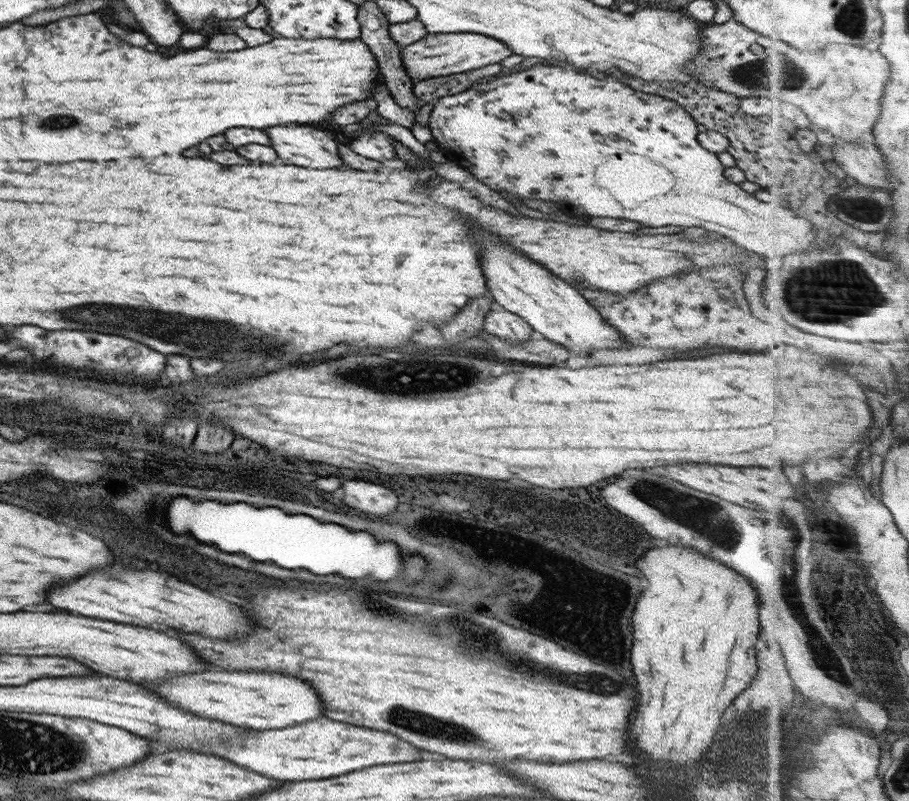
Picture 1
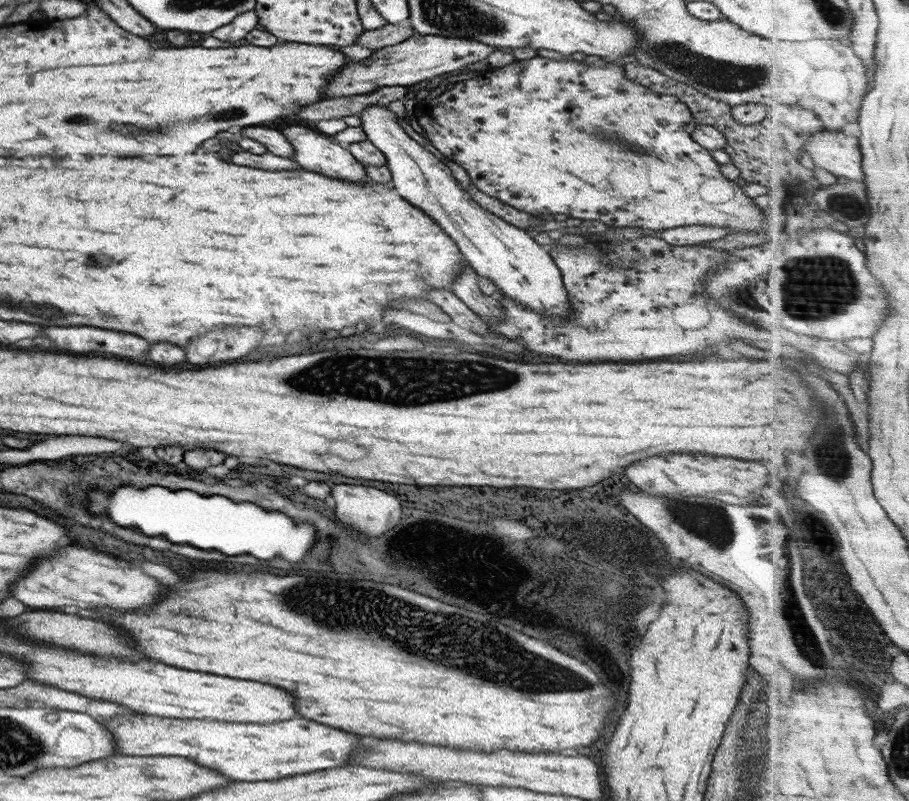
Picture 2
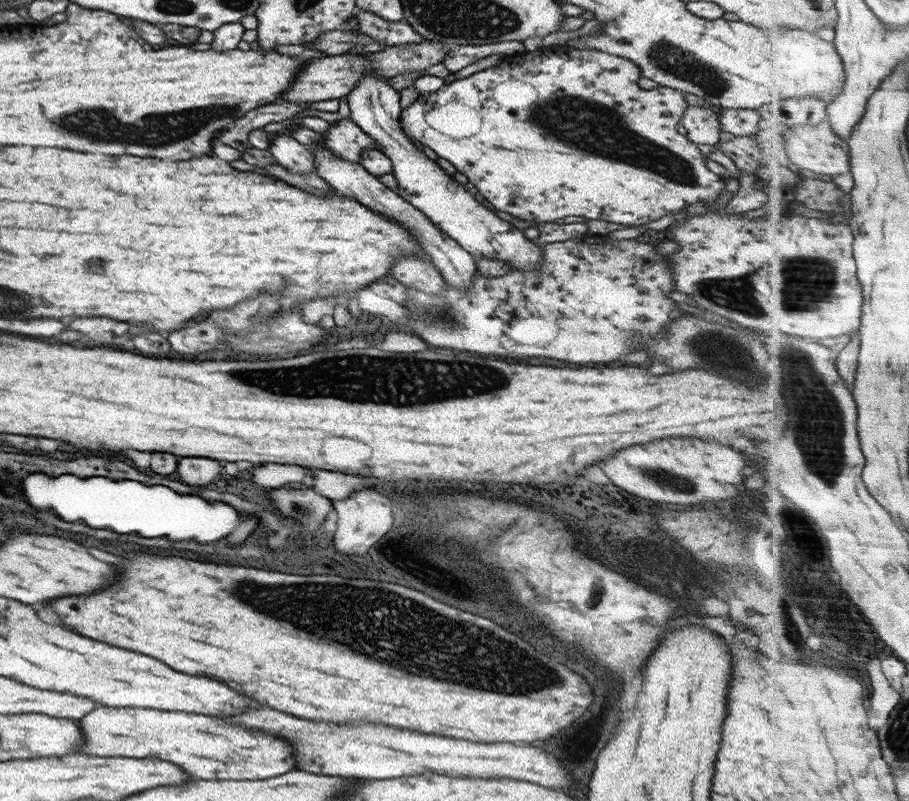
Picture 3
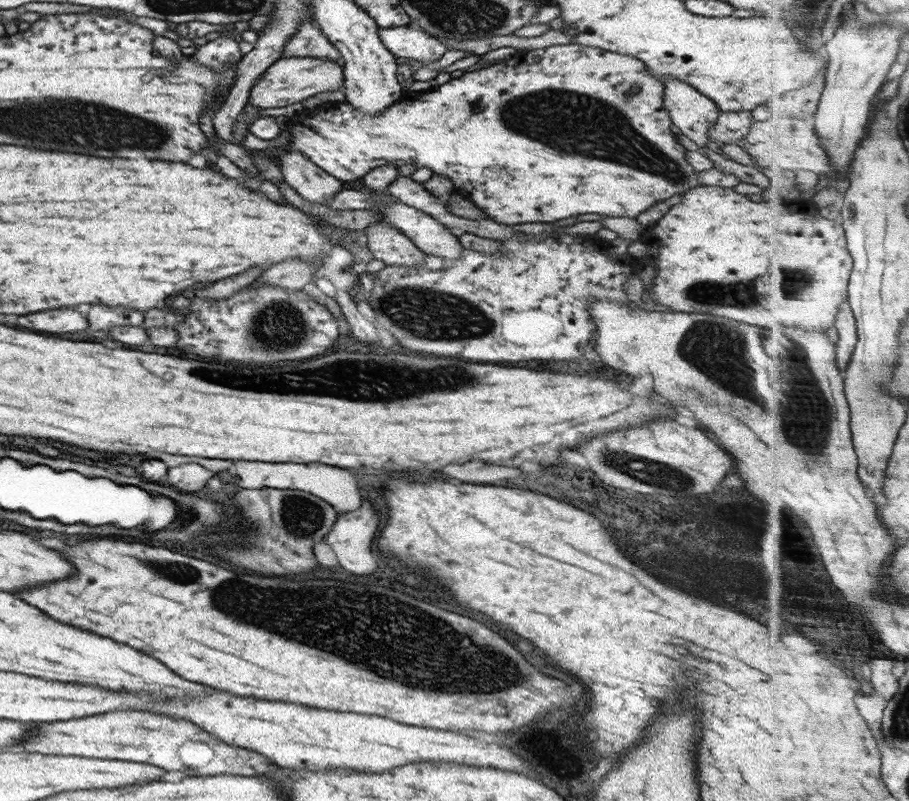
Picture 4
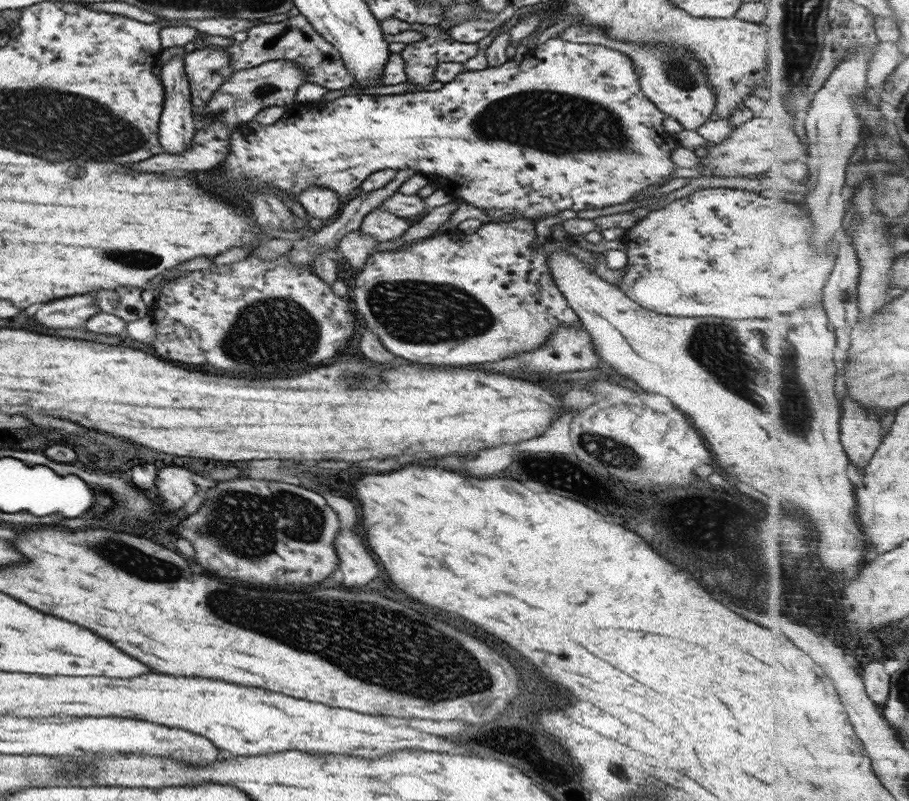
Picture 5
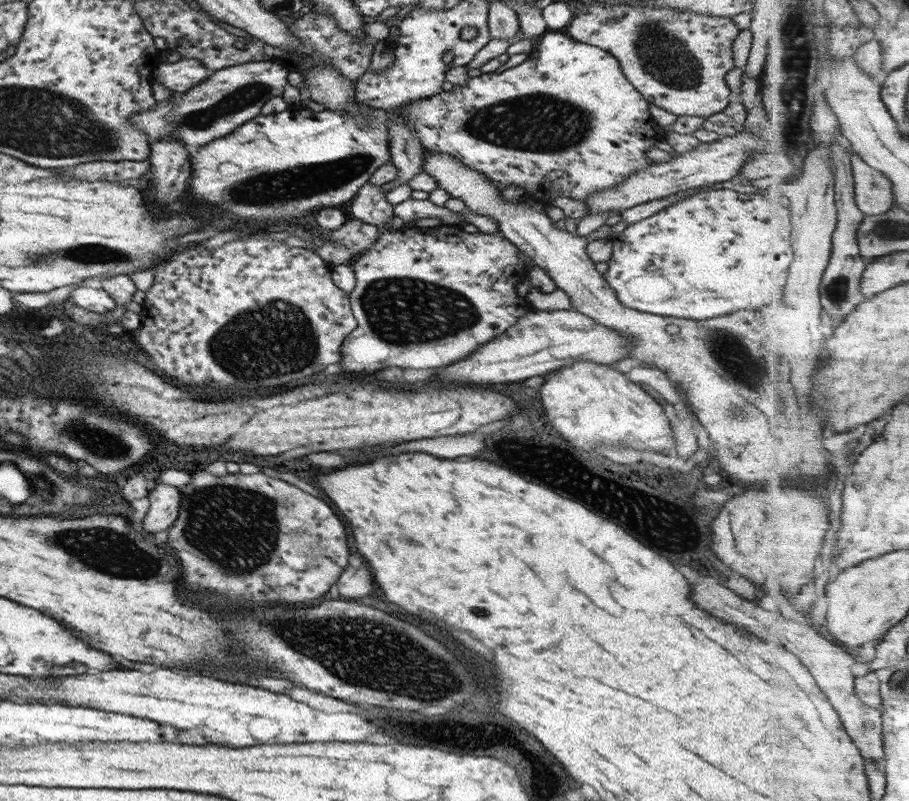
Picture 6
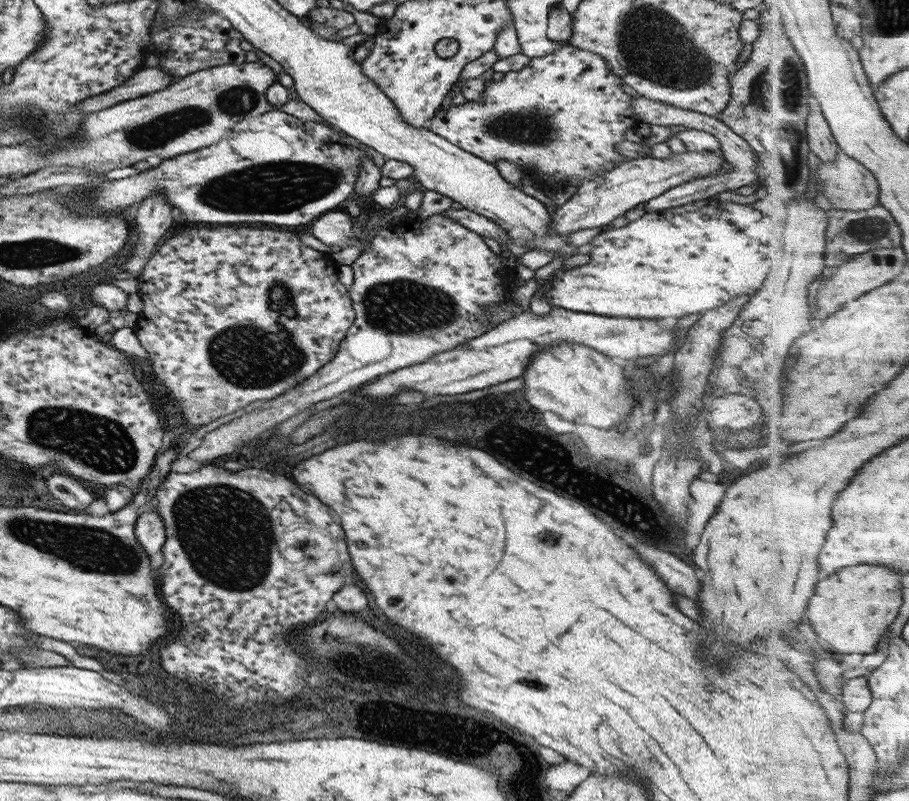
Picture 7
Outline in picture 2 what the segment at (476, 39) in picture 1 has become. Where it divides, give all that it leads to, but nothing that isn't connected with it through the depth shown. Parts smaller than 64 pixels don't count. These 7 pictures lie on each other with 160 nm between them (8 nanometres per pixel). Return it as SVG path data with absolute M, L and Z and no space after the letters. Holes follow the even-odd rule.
M416 33L399 44L372 51L369 58L363 59L361 63L351 60L347 66L342 66L341 70L327 84L325 98L370 93L382 86L408 87L433 82L435 77L445 76L446 73L459 71L468 64L485 60L486 56L496 49L496 47L468 38L445 38L444 36Z

